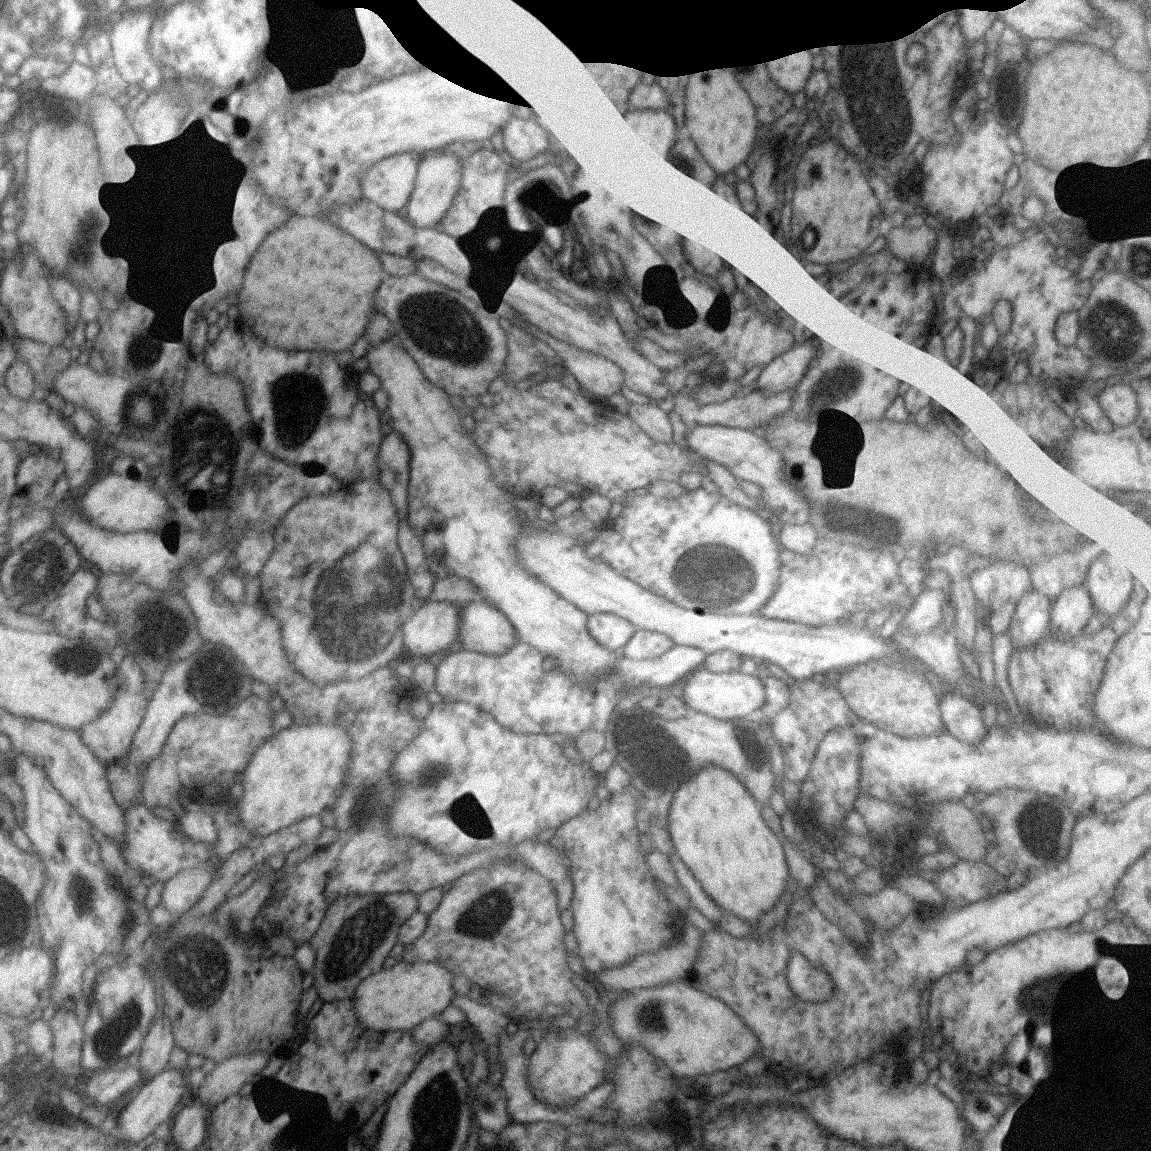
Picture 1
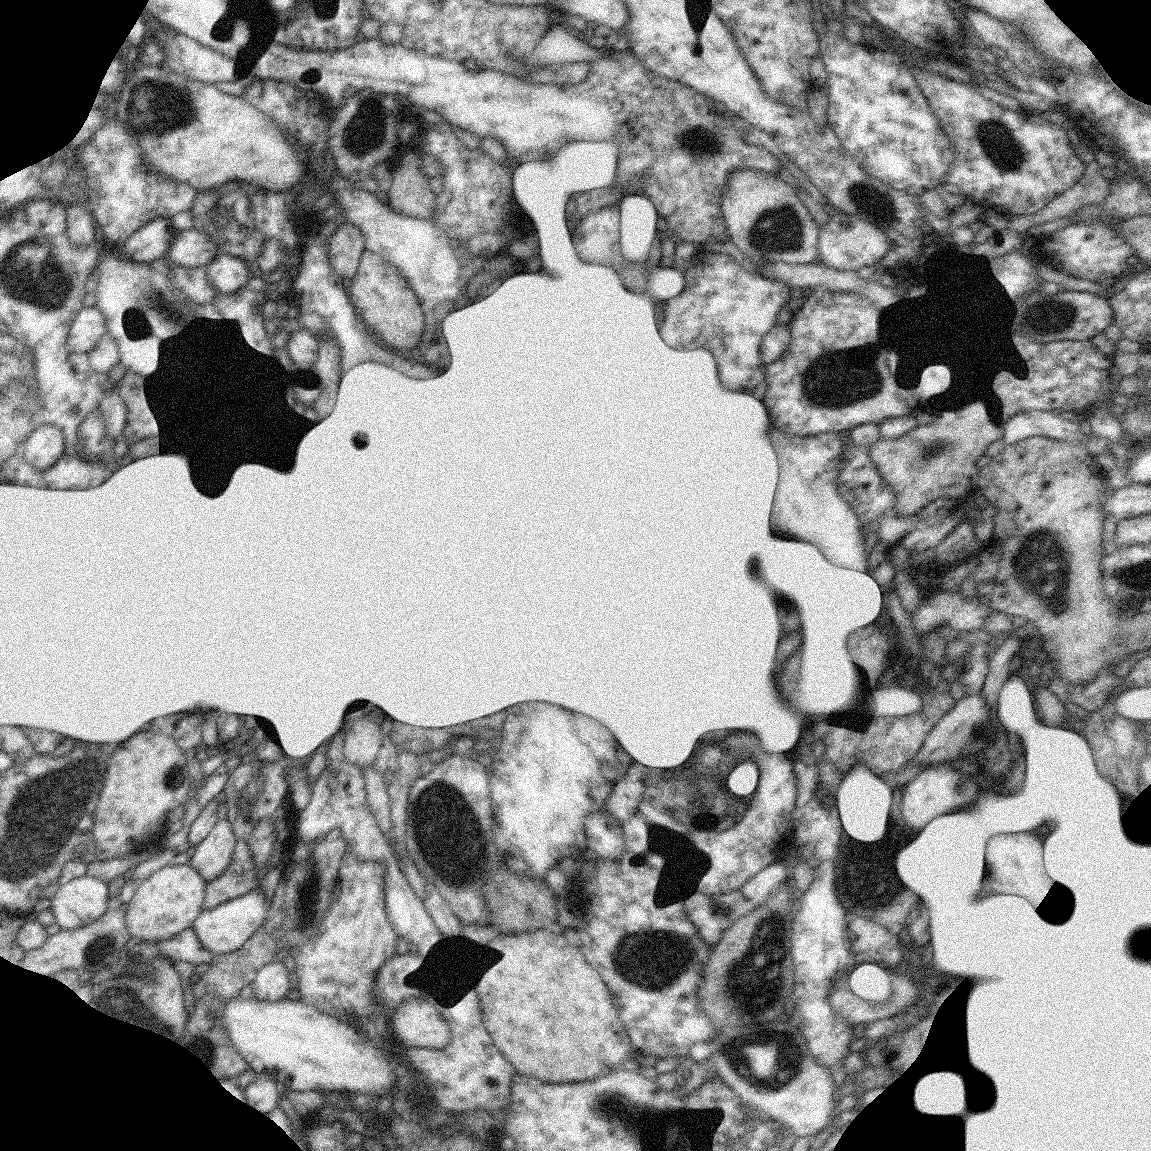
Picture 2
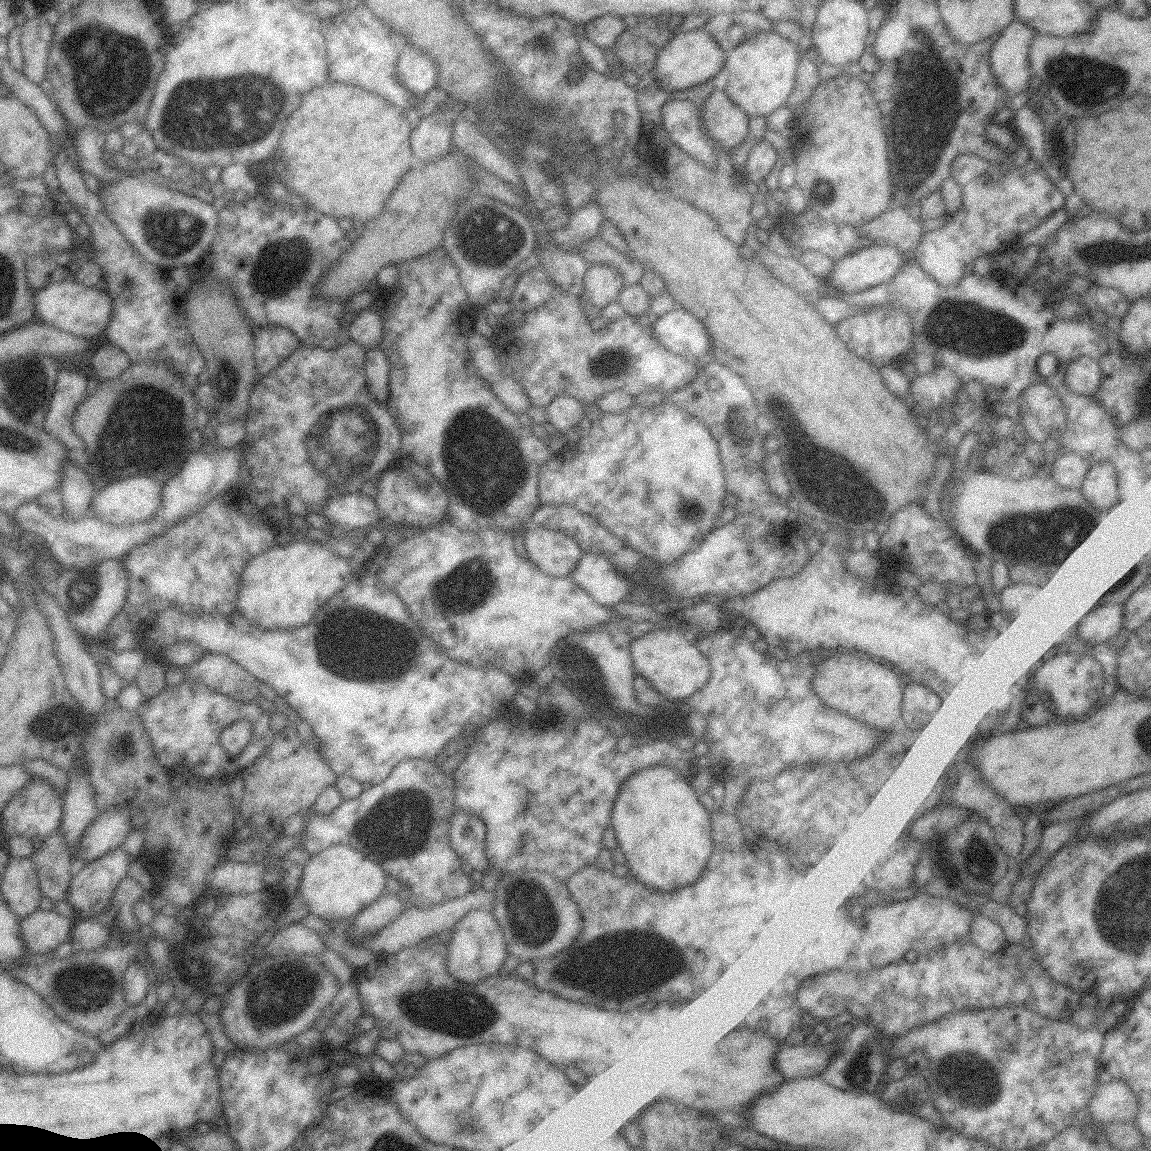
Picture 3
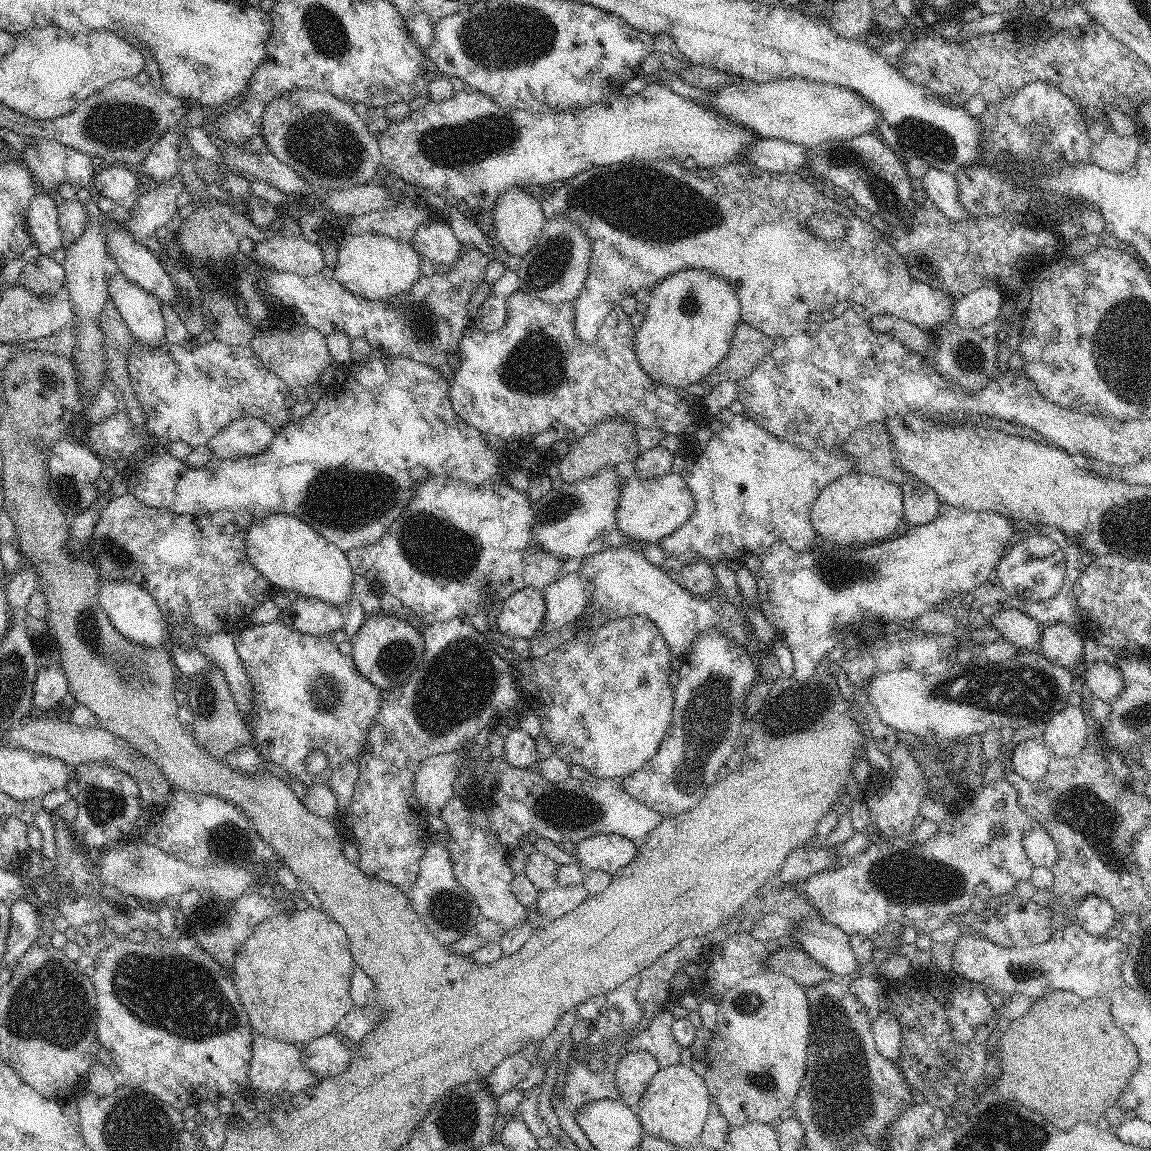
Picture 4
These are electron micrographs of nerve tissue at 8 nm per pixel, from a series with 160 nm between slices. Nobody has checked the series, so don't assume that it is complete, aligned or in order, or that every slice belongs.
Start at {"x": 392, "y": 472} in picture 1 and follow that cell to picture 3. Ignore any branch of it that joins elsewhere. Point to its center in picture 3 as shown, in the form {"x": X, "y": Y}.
{"x": 367, "y": 330}

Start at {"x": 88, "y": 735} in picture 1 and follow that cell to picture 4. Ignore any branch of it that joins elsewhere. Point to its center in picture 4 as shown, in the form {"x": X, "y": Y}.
{"x": 130, "y": 609}

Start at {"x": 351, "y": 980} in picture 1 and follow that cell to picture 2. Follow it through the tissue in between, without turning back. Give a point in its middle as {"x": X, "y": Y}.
{"x": 932, "y": 460}

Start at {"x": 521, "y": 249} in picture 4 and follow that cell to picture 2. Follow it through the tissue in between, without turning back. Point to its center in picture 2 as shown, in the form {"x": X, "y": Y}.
{"x": 849, "y": 242}

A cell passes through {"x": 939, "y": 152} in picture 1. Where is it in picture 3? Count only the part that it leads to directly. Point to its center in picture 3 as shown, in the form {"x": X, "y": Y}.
{"x": 999, "y": 204}

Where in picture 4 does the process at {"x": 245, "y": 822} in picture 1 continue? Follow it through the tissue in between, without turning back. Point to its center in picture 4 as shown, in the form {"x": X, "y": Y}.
{"x": 293, "y": 557}

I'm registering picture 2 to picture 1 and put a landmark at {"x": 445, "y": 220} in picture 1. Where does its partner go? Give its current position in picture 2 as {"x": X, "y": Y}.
{"x": 387, "y": 951}

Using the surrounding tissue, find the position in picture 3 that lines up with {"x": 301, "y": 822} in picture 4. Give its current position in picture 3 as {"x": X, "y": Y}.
{"x": 340, "y": 299}

